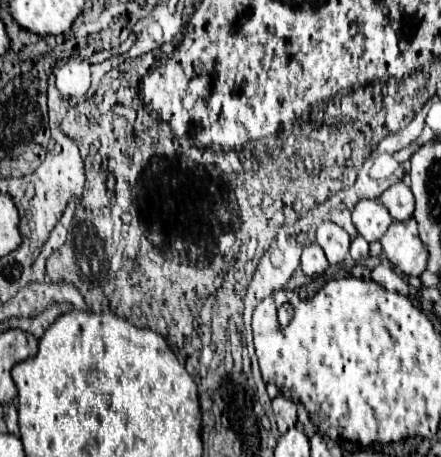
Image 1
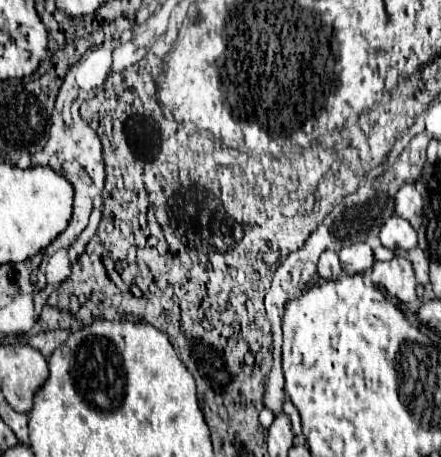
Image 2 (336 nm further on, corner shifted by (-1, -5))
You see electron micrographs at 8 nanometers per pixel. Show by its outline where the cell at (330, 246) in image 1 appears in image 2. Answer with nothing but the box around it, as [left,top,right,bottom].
[339,243,373,275]

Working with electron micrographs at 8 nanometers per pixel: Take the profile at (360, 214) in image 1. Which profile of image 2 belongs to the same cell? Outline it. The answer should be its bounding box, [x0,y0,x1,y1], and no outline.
[381,215,417,251]

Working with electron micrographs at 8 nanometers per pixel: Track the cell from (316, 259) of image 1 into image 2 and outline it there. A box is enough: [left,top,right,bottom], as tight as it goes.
[317,251,341,279]

